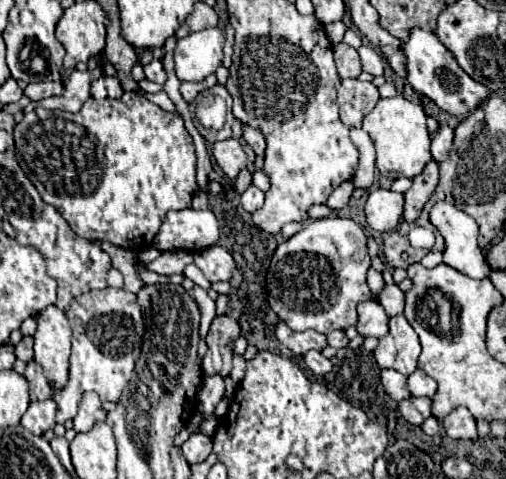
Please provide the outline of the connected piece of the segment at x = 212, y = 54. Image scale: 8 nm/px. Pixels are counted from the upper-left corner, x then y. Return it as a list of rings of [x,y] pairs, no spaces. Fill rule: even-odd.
[[[219,27],[195,31],[179,39],[173,53],[177,77],[181,81],[203,81],[203,77],[215,73],[223,61],[223,43],[225,31]]]

